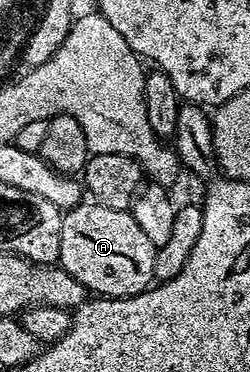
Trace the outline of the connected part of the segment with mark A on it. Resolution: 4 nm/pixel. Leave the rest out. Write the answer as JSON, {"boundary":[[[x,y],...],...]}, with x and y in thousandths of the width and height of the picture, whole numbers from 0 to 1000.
{"boundary":[[[332,540],[252,575],[240,691],[228,704],[276,739],[304,745],[304,755],[320,755],[320,766],[336,766],[348,785],[392,798],[508,804],[520,793],[556,793],[620,758],[624,667],[608,648],[516,565],[436,556],[408,543]]]}

